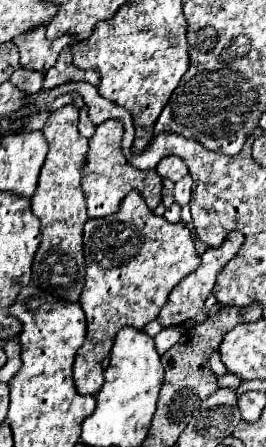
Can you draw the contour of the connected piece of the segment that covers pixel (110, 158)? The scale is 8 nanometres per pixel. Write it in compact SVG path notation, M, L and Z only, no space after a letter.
M108 119L104 123L100 123L96 127L94 137L90 139L90 147L88 147L88 155L86 155L86 163L84 163L84 171L82 171L82 189L88 201L88 217L106 217L114 211L118 211L120 201L132 191L140 191L146 205L150 209L156 209L162 195L162 177L156 175L156 171L136 171L122 155L122 133L124 127L120 121L116 119Z

